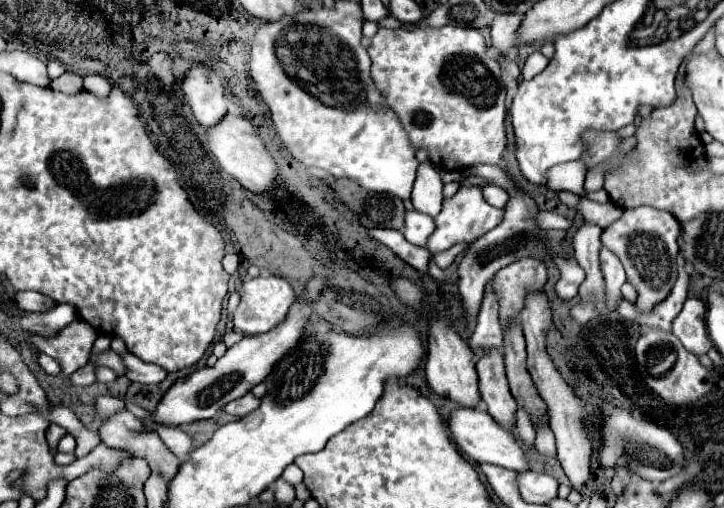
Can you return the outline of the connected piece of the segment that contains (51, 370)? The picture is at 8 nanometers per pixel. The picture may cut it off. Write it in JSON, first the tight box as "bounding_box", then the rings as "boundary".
{"bounding_box":[39,355,61,375],"boundary":[[[39,355],[39,365],[49,373],[49,375],[59,375],[61,373],[61,365],[49,357],[49,355]]]}

